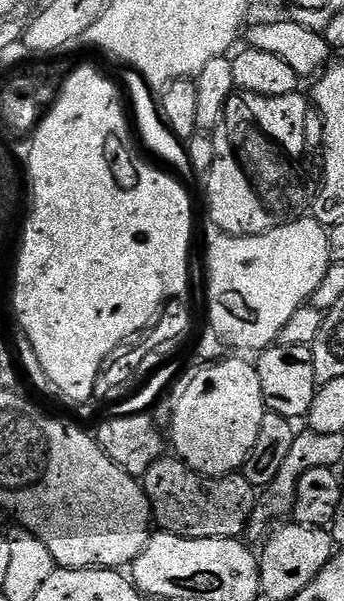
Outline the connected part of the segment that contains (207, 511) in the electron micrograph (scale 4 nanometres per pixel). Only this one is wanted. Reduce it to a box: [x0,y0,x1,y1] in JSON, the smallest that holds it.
[144,457,256,539]

